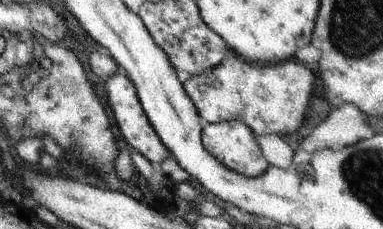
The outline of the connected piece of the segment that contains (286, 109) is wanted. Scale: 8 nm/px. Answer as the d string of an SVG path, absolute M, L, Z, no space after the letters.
M227 51L219 65L191 76L182 88L202 123L233 120L244 123L254 135L287 135L299 129L307 115L315 75L299 61L257 65Z

